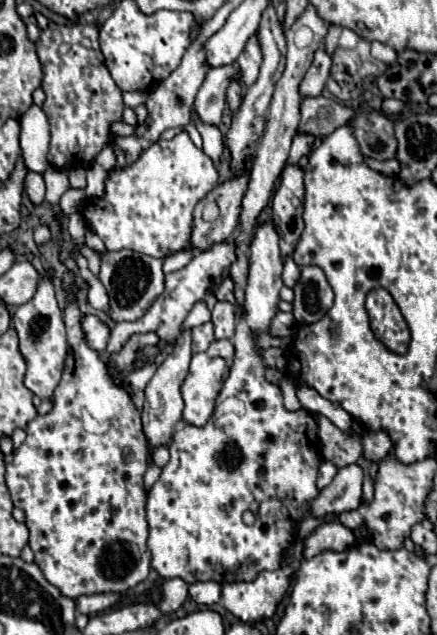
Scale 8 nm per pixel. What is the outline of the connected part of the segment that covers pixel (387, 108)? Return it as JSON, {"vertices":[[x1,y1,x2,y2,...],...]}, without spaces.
{"vertices":[[383,99,383,103,381,103,383,115,397,115,403,107,405,107,405,103,399,99]]}

